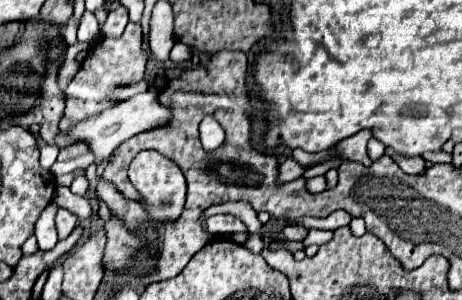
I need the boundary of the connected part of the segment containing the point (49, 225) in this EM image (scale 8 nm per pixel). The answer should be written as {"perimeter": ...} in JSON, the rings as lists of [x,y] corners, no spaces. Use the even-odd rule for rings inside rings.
{"perimeter":[[[50,203],[44,213],[40,215],[38,223],[36,223],[36,237],[38,237],[38,247],[40,249],[52,249],[58,241],[56,235],[56,227],[54,227],[54,213],[56,213],[56,205]]]}

